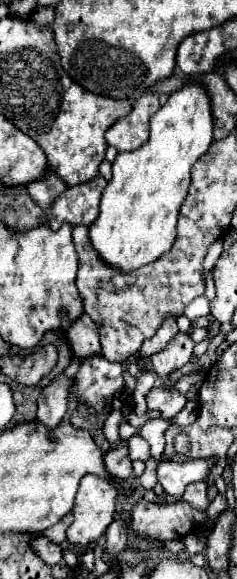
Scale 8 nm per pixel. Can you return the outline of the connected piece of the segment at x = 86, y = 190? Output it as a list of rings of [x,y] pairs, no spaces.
[[[98,174],[90,182],[76,184],[68,188],[54,204],[52,204],[52,218],[50,228],[58,230],[64,222],[66,224],[84,224],[90,226],[98,216],[98,202],[102,190],[106,188],[106,180]]]

